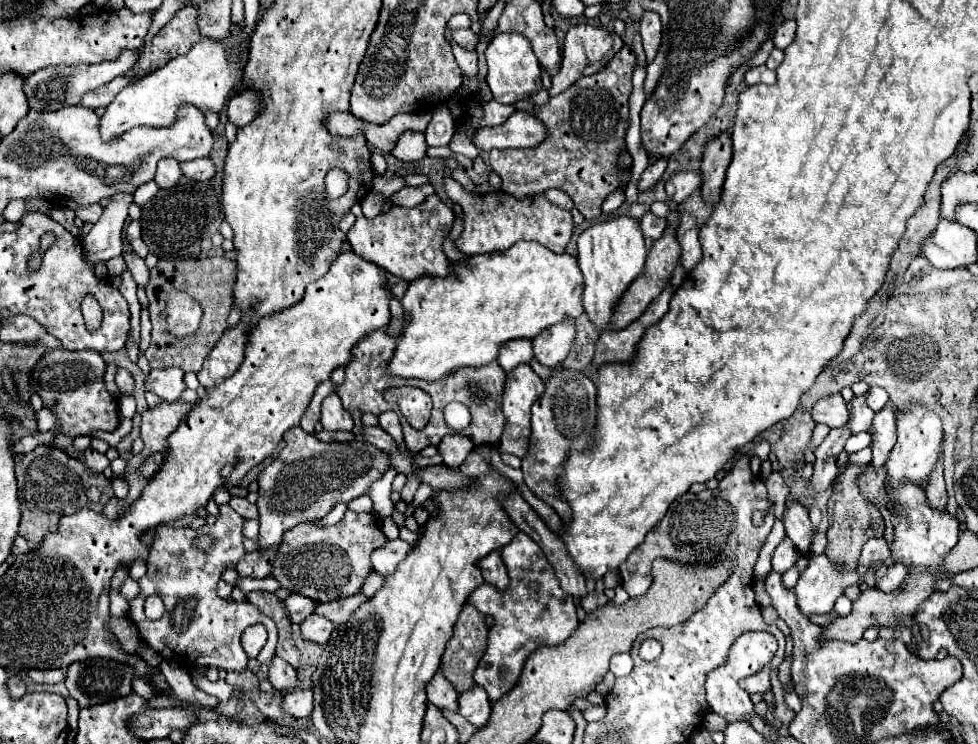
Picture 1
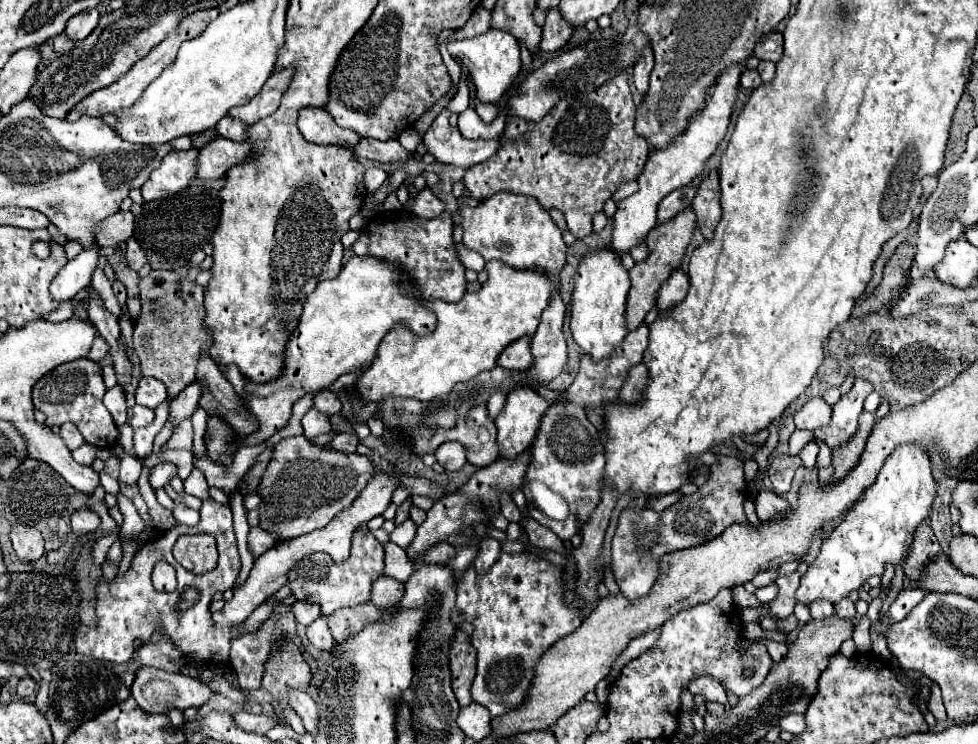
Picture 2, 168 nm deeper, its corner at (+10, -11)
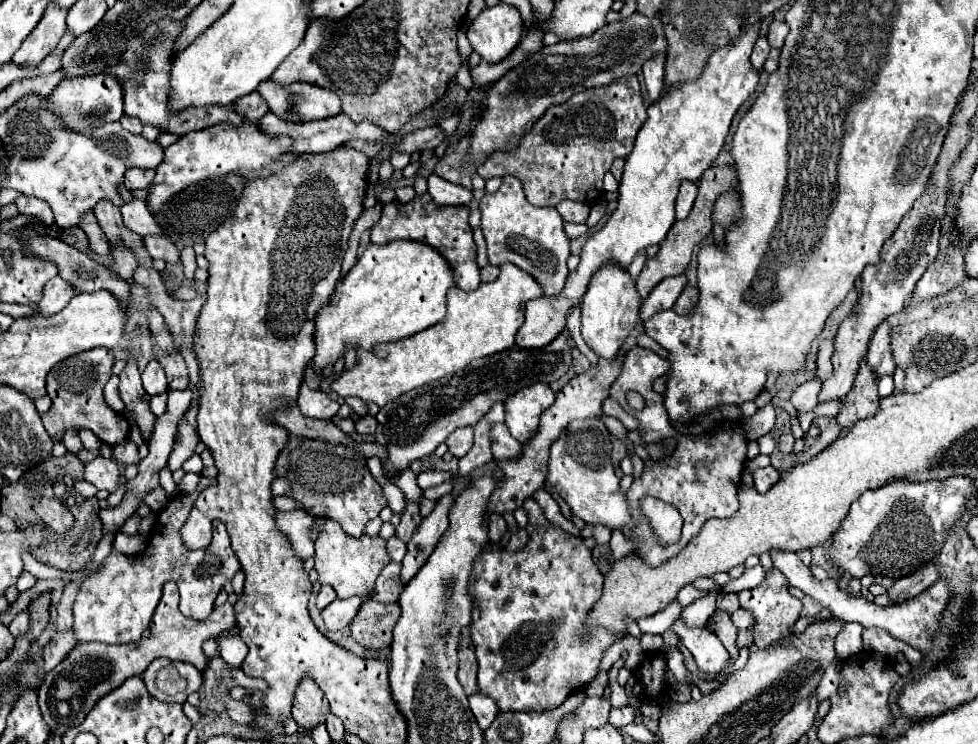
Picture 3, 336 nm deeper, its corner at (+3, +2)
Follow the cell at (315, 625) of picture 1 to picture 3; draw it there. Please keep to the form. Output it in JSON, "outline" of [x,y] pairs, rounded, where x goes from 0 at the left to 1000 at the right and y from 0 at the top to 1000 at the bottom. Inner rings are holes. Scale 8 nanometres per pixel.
{"outline":[[[356,804],[356,806],[339,806],[331,820],[329,820],[329,833],[333,839],[333,847],[344,849],[344,847],[352,847],[360,831],[364,828],[368,812],[372,809],[372,804]]]}

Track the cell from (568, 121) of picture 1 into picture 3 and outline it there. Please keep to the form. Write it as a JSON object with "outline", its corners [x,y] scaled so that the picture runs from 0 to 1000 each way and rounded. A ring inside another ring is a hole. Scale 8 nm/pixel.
{"outline":[[[650,102],[597,121],[577,140],[562,142],[556,156],[536,177],[528,202],[503,207],[487,231],[495,242],[507,237],[532,239],[536,261],[546,277],[569,277],[577,266],[607,274],[618,261],[618,234],[630,212],[640,212],[646,204],[650,180],[661,159],[663,153]]]}

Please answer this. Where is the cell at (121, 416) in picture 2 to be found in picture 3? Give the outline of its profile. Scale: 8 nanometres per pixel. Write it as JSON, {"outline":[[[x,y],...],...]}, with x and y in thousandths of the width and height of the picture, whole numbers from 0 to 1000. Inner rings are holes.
{"outline":[[[115,505],[106,519],[106,535],[108,535],[108,543],[115,546],[115,551],[127,554],[127,540],[123,540],[123,527],[121,527],[121,505]]]}

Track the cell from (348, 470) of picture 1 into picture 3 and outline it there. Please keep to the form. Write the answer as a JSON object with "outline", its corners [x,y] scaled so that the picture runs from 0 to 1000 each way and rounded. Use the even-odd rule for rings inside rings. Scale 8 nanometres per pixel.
{"outline":[[[311,589],[299,605],[294,634],[290,642],[297,651],[292,667],[303,672],[307,685],[323,696],[346,699],[350,712],[360,723],[372,720],[374,702],[384,696],[389,685],[395,680],[391,656],[376,632],[374,613],[360,599]]]}

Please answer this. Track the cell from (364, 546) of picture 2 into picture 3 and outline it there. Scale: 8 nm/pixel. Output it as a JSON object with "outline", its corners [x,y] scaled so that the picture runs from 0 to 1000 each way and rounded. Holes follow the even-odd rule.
{"outline":[[[333,699],[333,707],[323,726],[323,745],[321,745],[321,766],[325,769],[325,782],[327,785],[337,785],[346,804],[360,804],[360,801],[370,801],[376,804],[380,801],[382,782],[391,763],[399,755],[397,742],[395,742],[395,726],[389,720],[376,720],[372,718],[370,723],[358,723],[344,699]]]}

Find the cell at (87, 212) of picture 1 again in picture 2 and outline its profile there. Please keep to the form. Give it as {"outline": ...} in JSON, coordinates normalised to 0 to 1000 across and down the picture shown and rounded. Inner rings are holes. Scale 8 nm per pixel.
{"outline":[[[122,284],[120,289],[107,294],[107,300],[99,308],[99,329],[103,332],[120,332],[128,327],[136,316],[136,286]]]}

